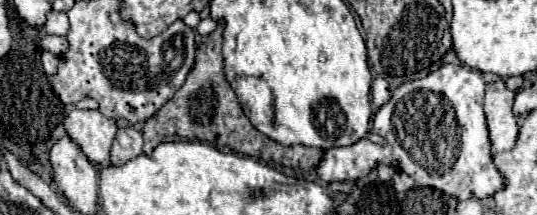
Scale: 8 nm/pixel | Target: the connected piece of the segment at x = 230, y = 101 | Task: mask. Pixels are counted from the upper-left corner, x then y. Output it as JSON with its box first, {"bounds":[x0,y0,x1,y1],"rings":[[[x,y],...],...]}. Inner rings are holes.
{"bounds":[143,24,323,168],"rings":[[[219,24],[217,30],[203,38],[203,42],[197,48],[195,56],[195,66],[191,68],[185,84],[175,92],[175,96],[161,108],[157,110],[143,128],[143,152],[151,152],[157,144],[161,144],[165,138],[179,136],[187,140],[199,140],[199,142],[209,142],[217,148],[231,148],[239,154],[251,156],[255,160],[265,160],[273,162],[285,168],[313,168],[321,162],[323,150],[321,148],[305,148],[305,146],[281,146],[275,140],[267,138],[261,134],[243,114],[235,92],[231,90],[229,82],[225,80],[223,72],[223,56],[221,56],[221,44],[223,44],[223,26]],[[225,134],[225,136],[219,136]],[[309,156],[311,156],[311,166],[309,166]]]}

